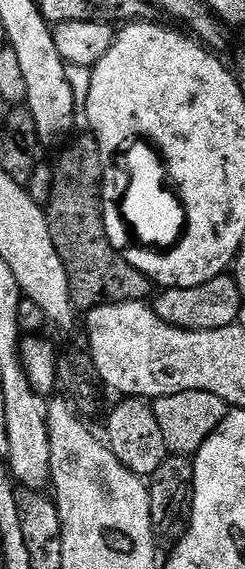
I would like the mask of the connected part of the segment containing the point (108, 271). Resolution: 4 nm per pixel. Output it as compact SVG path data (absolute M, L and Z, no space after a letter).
M91 135L75 137L67 142L69 145L65 147L64 154L54 161L52 171L54 183L46 206L50 235L68 272L73 302L80 311L95 309L101 302L147 302L153 296L153 281L133 267L113 247L106 235L102 204L104 195L102 151L95 137Z

